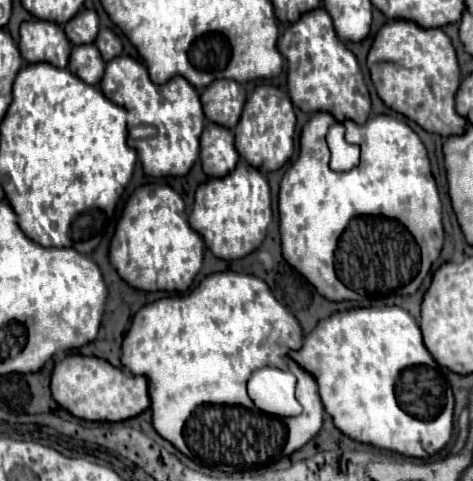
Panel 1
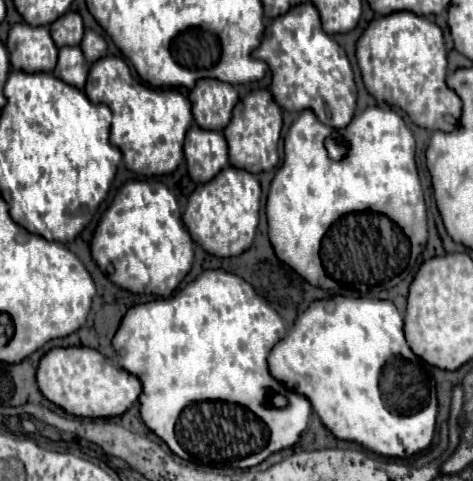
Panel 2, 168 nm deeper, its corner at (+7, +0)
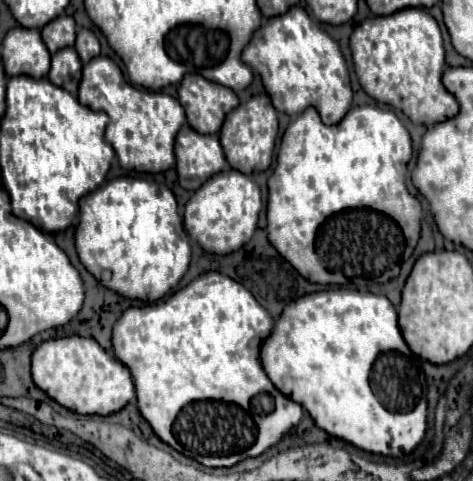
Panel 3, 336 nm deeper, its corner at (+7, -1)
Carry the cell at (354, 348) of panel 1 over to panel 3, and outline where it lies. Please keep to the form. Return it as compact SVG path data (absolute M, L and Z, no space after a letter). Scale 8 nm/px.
M336 287L290 302L278 318L272 336L262 344L260 360L268 378L284 396L302 404L322 430L360 450L382 456L402 456L410 454L426 434L428 386L422 360L412 354L404 342L398 330L396 310L386 296Z

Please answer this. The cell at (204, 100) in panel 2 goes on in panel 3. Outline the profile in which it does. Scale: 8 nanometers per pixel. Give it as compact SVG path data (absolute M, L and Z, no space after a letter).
M188 74L178 86L178 100L186 110L188 124L196 132L218 134L230 110L238 106L238 96L200 74Z

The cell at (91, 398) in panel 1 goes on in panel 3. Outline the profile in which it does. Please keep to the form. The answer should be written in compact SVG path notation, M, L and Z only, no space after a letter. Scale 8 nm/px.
M82 336L42 342L32 354L32 380L52 400L76 414L108 416L122 410L136 396L128 368L110 358L94 338Z

